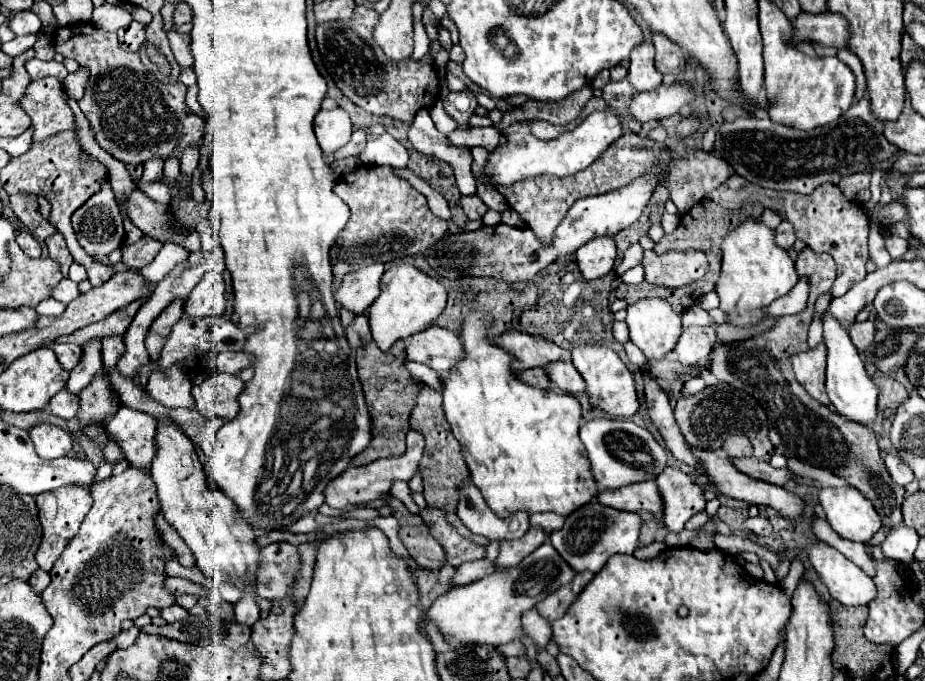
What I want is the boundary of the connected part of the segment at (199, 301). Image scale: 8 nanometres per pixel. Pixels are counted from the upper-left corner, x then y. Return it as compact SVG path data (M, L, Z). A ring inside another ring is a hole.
M208 272L192 288L188 300L184 302L184 312L188 316L222 316L226 310L226 286L222 274Z

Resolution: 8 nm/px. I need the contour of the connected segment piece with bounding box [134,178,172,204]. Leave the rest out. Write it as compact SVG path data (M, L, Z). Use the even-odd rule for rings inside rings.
M134 178L134 184L136 184L136 188L140 188L146 196L150 196L152 200L156 200L156 202L160 202L160 204L168 204L170 198L172 198L170 188L164 186L164 184L160 184L160 182L146 184L146 182L142 182L140 178Z

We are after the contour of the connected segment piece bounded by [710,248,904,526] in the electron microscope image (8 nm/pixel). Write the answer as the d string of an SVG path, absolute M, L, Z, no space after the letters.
M804 248L796 260L798 276L810 278L810 298L808 308L794 316L782 316L778 324L750 340L738 344L718 346L712 352L710 372L734 388L742 388L752 394L764 408L770 426L770 442L786 458L800 458L806 464L826 468L846 480L846 484L858 488L868 496L882 518L884 526L894 526L902 522L902 500L904 488L892 482L888 470L882 462L878 442L874 432L858 422L852 422L824 404L818 404L794 378L790 356L808 350L808 326L814 316L814 302L820 294L828 292L836 280L836 264L830 254L818 254Z

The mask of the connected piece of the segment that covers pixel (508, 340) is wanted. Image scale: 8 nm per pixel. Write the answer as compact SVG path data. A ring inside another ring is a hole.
M518 330L504 332L492 342L514 356L514 370L546 366L552 360L570 360L570 354L566 354L560 346L552 344L550 340L540 340L540 336L528 336Z

